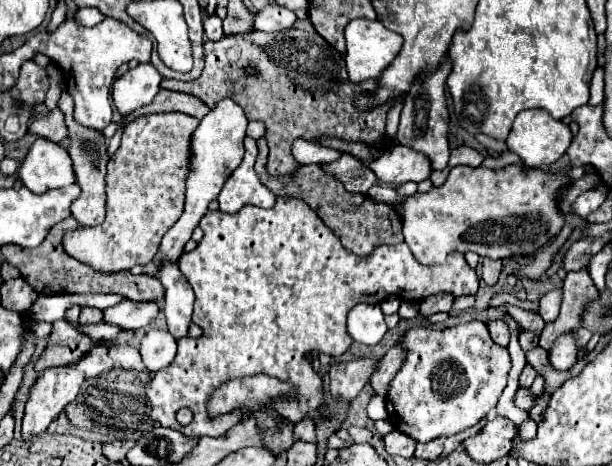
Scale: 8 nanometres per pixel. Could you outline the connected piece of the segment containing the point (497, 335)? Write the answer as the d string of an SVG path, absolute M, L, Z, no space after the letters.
M494 320L488 324L488 330L490 330L490 338L500 344L500 346L508 346L508 338L510 338L510 330L508 330L508 324L502 322L502 320Z

